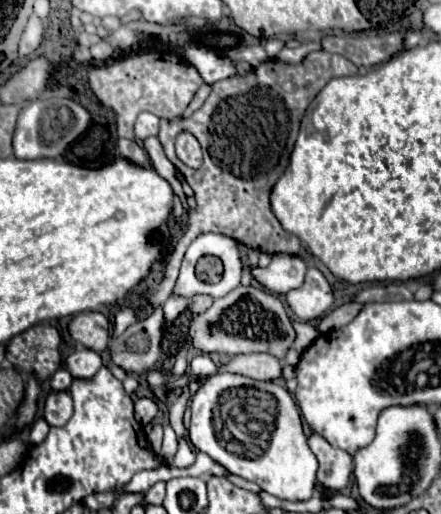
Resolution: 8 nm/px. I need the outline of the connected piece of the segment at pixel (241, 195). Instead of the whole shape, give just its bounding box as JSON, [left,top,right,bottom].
[147,51,357,309]

